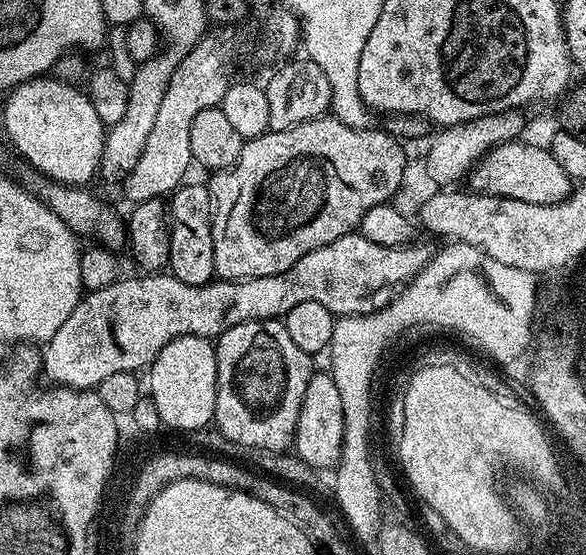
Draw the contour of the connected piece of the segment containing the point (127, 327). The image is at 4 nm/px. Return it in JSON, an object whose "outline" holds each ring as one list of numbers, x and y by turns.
{"outline":[[358,232,338,236,338,240,330,240,330,244,322,244,322,248,314,248,314,252,306,252,298,264,286,268,286,272,274,276,258,276,239,280,213,280,204,286,187,286,182,284,171,272,148,272,144,278,121,277,106,288,89,290,81,297,79,304,70,312,66,324,50,336,50,340,42,346,42,374,49,383,58,386,70,386,74,390,90,390,99,387,106,376,114,372,143,371,151,367,152,361,170,344,170,340,178,340,182,336,198,336,215,340,230,328,247,322,265,322,268,318,283,319,290,308,307,302,322,304,334,316,349,318,355,314,364,314,364,296,374,288,388,284,399,284,401,288,408,285,426,264,432,261,433,247,426,243,413,241,407,246,383,246,374,244,374,240,366,240]]}

